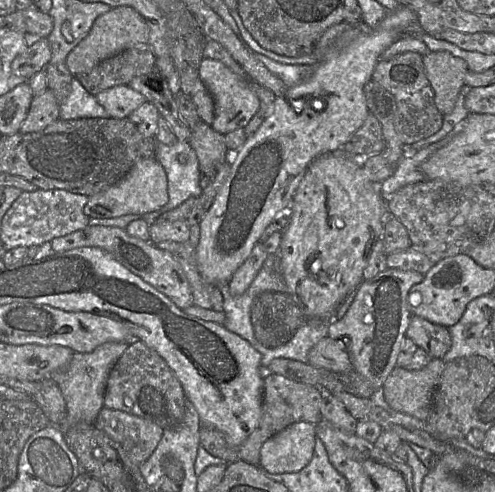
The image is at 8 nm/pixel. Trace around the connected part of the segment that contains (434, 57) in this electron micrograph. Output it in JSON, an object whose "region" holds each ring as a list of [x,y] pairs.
{"region":[[[430,51],[422,58],[436,107],[442,115],[451,113],[465,85],[467,63],[447,51]]]}

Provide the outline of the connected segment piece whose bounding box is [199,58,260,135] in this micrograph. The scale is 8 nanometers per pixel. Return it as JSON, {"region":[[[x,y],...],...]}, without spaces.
{"region":[[[203,58],[199,66],[199,78],[209,91],[214,101],[214,120],[211,127],[225,135],[237,128],[245,128],[257,113],[260,101],[243,78],[234,73],[219,60]]]}

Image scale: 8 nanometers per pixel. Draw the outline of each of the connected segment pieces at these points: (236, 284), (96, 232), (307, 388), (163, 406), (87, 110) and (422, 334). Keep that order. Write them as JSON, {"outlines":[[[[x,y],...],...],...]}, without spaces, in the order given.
{"outlines":[[[[258,241],[247,259],[235,271],[229,281],[229,291],[233,296],[242,295],[250,287],[268,257],[263,242]]],[[[88,225],[82,230],[77,230],[65,236],[51,240],[55,252],[65,252],[79,247],[98,247],[110,253],[123,266],[132,273],[141,277],[145,282],[170,298],[182,310],[194,305],[193,296],[188,279],[173,255],[159,249],[152,242],[133,237],[126,229],[101,225]]],[[[276,373],[270,374],[263,380],[263,403],[260,422],[241,445],[237,447],[230,446],[225,434],[215,428],[204,425],[200,428],[200,444],[211,455],[221,458],[225,463],[242,460],[258,465],[261,447],[270,437],[293,423],[304,421],[316,425],[322,419],[320,405],[323,398],[323,390],[321,388],[294,381]]],[[[131,342],[110,372],[104,406],[153,421],[165,430],[174,429],[182,423],[185,403],[182,385],[166,361],[144,342]]],[[[75,76],[68,97],[60,104],[60,119],[108,118],[109,115],[97,98],[89,93]]],[[[413,315],[405,337],[424,349],[432,358],[442,359],[451,347],[449,328]]]]}

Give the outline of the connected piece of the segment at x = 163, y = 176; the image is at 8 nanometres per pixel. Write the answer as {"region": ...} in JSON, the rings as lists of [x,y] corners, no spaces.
{"region":[[[153,157],[139,161],[117,184],[89,196],[84,213],[89,218],[115,218],[126,214],[144,214],[156,211],[167,202],[167,174],[163,166]]]}

